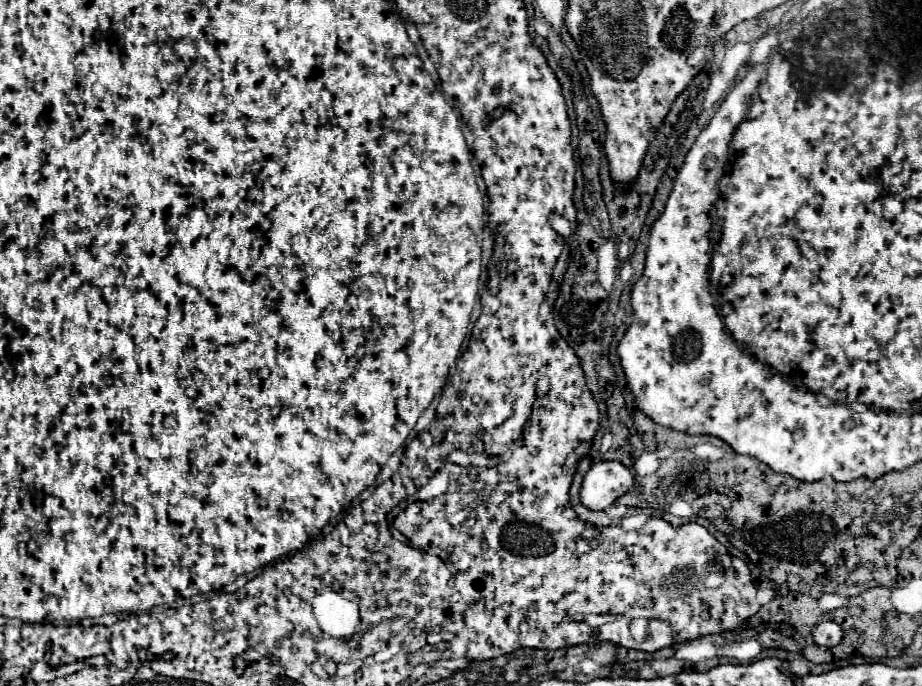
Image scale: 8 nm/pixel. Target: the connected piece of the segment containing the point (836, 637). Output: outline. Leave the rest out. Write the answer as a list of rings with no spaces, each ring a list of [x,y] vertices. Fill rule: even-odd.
[[[820,622],[820,624],[814,628],[814,642],[816,642],[818,646],[828,646],[828,648],[832,648],[832,646],[840,644],[842,636],[844,636],[844,630],[842,630],[842,626],[836,624],[836,622]]]

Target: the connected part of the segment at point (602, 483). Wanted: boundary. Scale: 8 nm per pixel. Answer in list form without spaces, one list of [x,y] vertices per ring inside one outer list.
[[[600,460],[594,462],[584,476],[580,488],[580,502],[588,506],[588,510],[606,510],[632,486],[634,478],[624,464]]]

